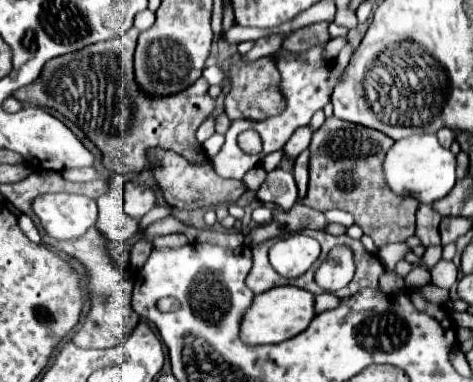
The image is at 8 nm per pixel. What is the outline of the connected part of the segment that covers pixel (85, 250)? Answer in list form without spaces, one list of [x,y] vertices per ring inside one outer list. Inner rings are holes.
[[[43,229],[41,233],[43,233],[45,245],[77,257],[89,269],[89,275],[91,275],[91,311],[85,325],[73,335],[73,343],[83,349],[105,349],[105,347],[121,345],[127,339],[127,333],[133,331],[139,323],[139,315],[131,309],[133,281],[125,277],[119,269],[115,269],[107,249],[103,247],[103,237],[99,235],[99,231],[89,229],[83,237],[73,241],[53,241],[53,237],[47,235]]]

